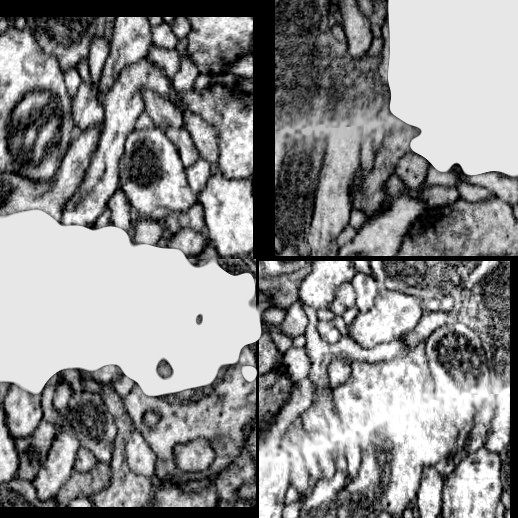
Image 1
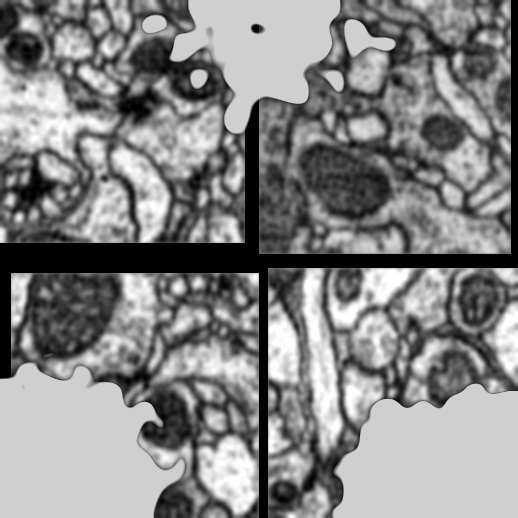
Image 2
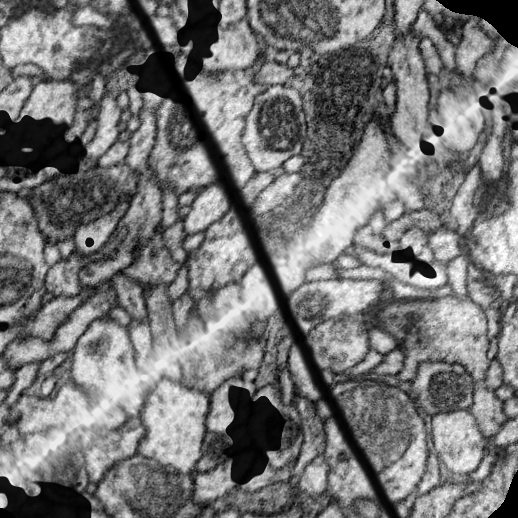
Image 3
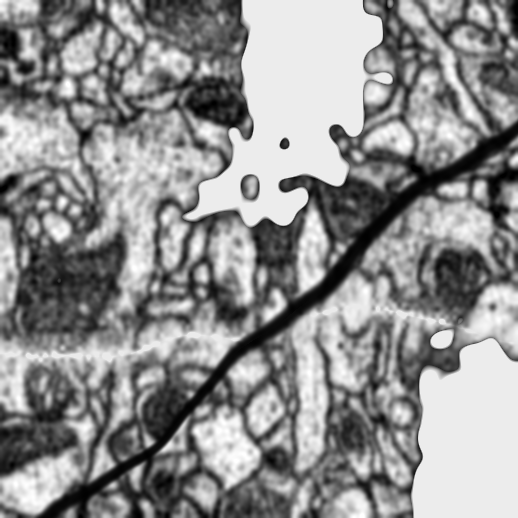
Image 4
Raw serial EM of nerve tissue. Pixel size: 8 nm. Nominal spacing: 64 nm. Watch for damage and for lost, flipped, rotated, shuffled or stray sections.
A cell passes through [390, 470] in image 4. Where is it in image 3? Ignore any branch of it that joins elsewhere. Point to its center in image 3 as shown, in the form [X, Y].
[314, 481]

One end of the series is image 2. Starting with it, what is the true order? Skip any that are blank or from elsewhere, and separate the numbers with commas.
2, 4, 1, 3

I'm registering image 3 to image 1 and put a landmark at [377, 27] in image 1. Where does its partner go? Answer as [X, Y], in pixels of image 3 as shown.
[436, 109]

